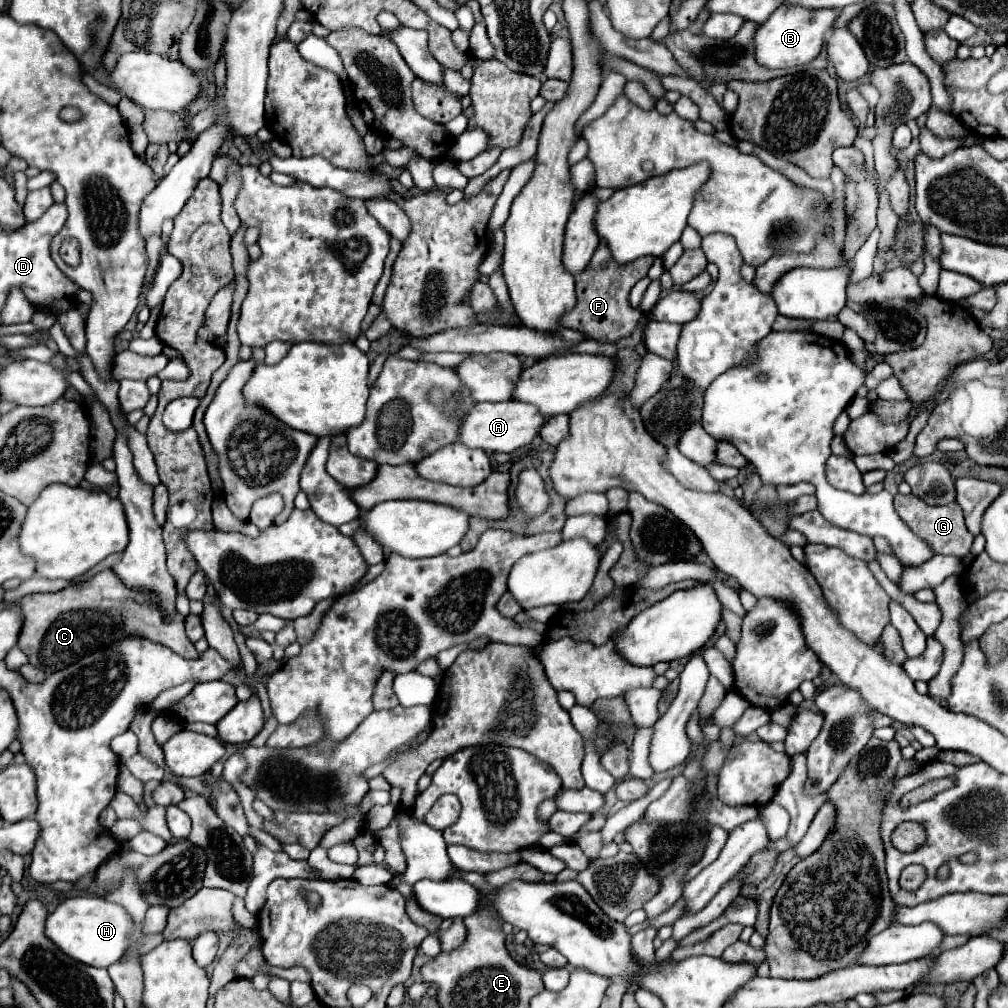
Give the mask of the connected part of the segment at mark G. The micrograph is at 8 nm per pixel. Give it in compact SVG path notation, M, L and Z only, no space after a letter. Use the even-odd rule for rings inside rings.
M896 494L894 510L916 536L920 536L922 540L926 540L930 544L930 548L936 554L956 556L956 548L960 548L964 544L964 514L962 514L962 508L958 506L958 502L950 502L946 506L928 506L924 500L916 498L914 494L910 494L910 496Z

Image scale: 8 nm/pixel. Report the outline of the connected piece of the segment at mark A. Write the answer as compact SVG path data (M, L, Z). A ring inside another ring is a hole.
M480 402L472 408L472 412L464 418L464 424L460 428L458 442L470 446L470 448L482 448L486 452L512 452L516 448L522 448L530 444L540 428L546 424L548 416L540 414L540 410L526 402Z

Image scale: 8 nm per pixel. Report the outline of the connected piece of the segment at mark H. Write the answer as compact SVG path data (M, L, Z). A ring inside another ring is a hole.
M74 896L58 904L58 908L46 920L46 936L70 958L90 964L108 968L110 964L118 962L130 944L130 930L134 928L132 916L126 912L124 906L110 902L106 898L94 896Z

